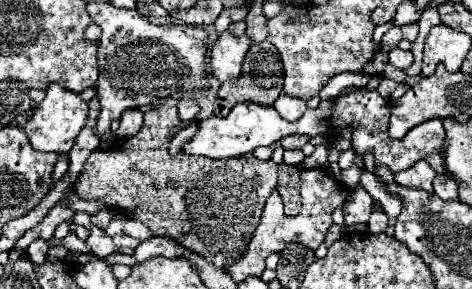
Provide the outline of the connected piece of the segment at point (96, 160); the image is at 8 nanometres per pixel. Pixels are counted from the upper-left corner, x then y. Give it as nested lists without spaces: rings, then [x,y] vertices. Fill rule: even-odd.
[[[167,97],[165,103],[145,113],[145,123],[141,131],[129,139],[121,139],[109,149],[93,151],[85,163],[85,169],[77,177],[75,189],[83,199],[95,199],[107,207],[117,207],[125,217],[141,221],[153,231],[153,237],[167,237],[181,247],[201,255],[215,269],[225,271],[229,265],[239,261],[247,251],[247,245],[257,229],[263,205],[277,185],[277,165],[267,159],[261,161],[253,153],[235,159],[207,159],[201,155],[189,155],[185,151],[169,155],[165,139],[173,137],[173,129],[183,123],[177,115],[179,99]]]

